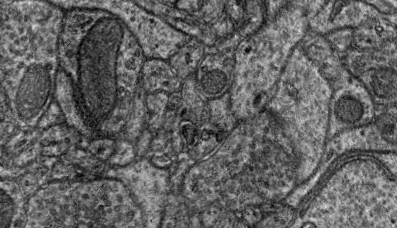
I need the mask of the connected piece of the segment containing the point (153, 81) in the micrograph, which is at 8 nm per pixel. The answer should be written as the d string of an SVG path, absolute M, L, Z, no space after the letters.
M146 57L139 79L146 90L162 89L171 93L178 92L181 86L181 77L173 70L168 61L161 58Z

